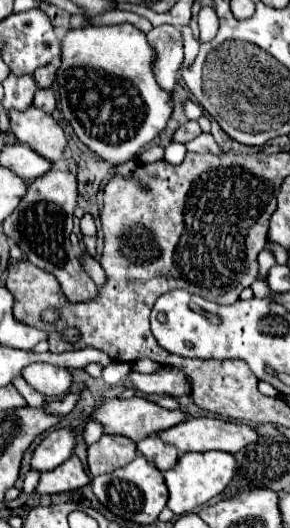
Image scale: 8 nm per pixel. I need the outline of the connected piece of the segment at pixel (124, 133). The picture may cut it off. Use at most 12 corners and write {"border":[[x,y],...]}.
{"border":[[70,29],[60,111],[120,165],[170,119],[146,35]]}

